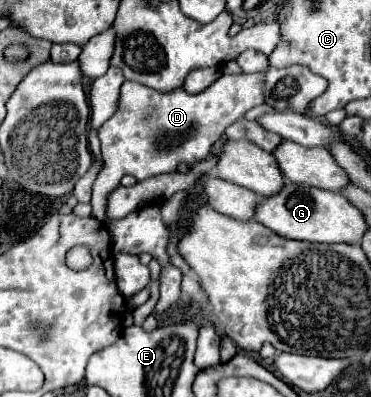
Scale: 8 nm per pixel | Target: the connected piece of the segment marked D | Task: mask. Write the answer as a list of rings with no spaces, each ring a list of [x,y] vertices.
[[[264,73],[222,75],[206,91],[202,91],[198,95],[190,95],[184,89],[176,89],[168,95],[162,95],[158,91],[152,91],[146,85],[140,85],[134,81],[124,81],[122,91],[120,91],[118,111],[98,129],[100,143],[102,143],[104,169],[100,171],[100,175],[94,183],[94,193],[92,193],[92,203],[90,203],[92,205],[92,217],[100,217],[100,201],[104,201],[114,187],[118,187],[118,183],[124,175],[134,175],[138,181],[144,181],[148,177],[176,171],[178,163],[182,163],[182,161],[192,167],[194,163],[206,159],[210,153],[210,147],[222,137],[224,129],[230,123],[240,119],[248,109],[264,103],[262,83],[264,83]]]

